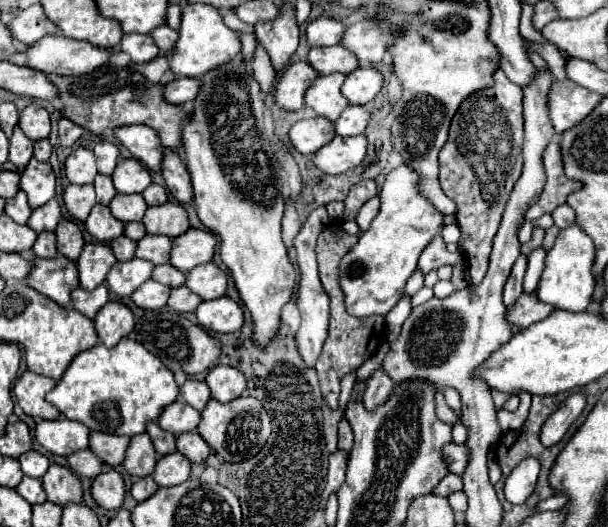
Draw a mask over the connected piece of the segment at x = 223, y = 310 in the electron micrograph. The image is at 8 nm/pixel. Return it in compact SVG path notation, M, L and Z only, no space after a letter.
M229 296L215 298L209 302L203 302L195 312L199 324L211 332L237 332L243 326L243 310L237 302L233 302Z

